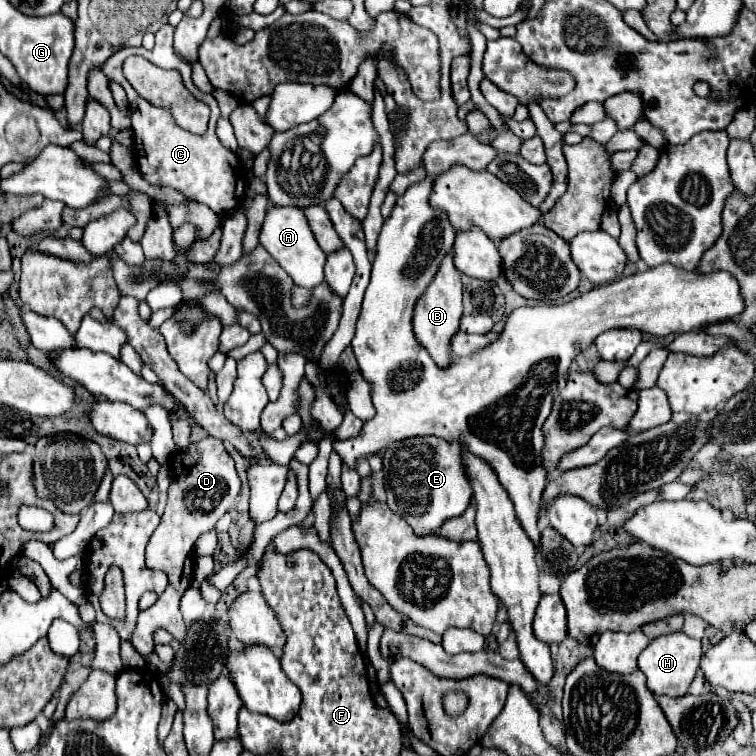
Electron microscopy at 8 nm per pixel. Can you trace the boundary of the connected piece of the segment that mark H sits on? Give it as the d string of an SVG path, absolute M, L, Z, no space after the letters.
M670 632L666 636L654 638L646 646L646 650L638 658L638 666L648 680L646 684L648 684L650 692L666 694L666 696L684 696L700 668L700 658L702 658L700 640L694 640L694 638L686 636L684 632Z

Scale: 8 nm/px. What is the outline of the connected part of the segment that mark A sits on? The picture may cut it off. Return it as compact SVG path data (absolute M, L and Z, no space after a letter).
M274 206L264 220L262 232L260 232L260 244L278 260L278 264L296 280L298 286L304 286L312 290L324 280L324 262L326 254L318 248L318 242L314 240L314 234L310 232L310 226L306 224L306 216L294 206Z

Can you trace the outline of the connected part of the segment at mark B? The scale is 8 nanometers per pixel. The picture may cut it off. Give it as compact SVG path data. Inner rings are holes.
M448 252L440 262L440 268L438 268L434 280L424 290L424 294L418 298L418 302L414 306L414 316L412 316L412 328L414 328L414 336L416 336L418 344L422 344L428 350L428 354L432 356L432 360L442 368L446 364L450 364L450 360L452 360L450 336L454 336L454 332L458 332L460 316L462 316L462 280L460 280L460 272L454 266L452 252Z

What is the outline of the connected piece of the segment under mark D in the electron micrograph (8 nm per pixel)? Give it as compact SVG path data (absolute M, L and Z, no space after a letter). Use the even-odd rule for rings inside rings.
M208 436L206 440L198 442L198 448L192 448L188 452L178 452L172 464L182 464L182 470L172 478L166 512L146 548L146 566L154 570L164 570L168 574L168 588L162 596L158 596L154 606L140 612L136 622L136 632L132 632L130 636L132 646L142 656L148 656L152 652L152 634L156 628L166 628L176 640L180 640L186 634L184 618L180 612L180 598L192 582L194 544L200 534L216 526L216 522L222 518L224 512L230 510L240 492L240 476L234 468L234 460L224 450L222 440L218 438Z

